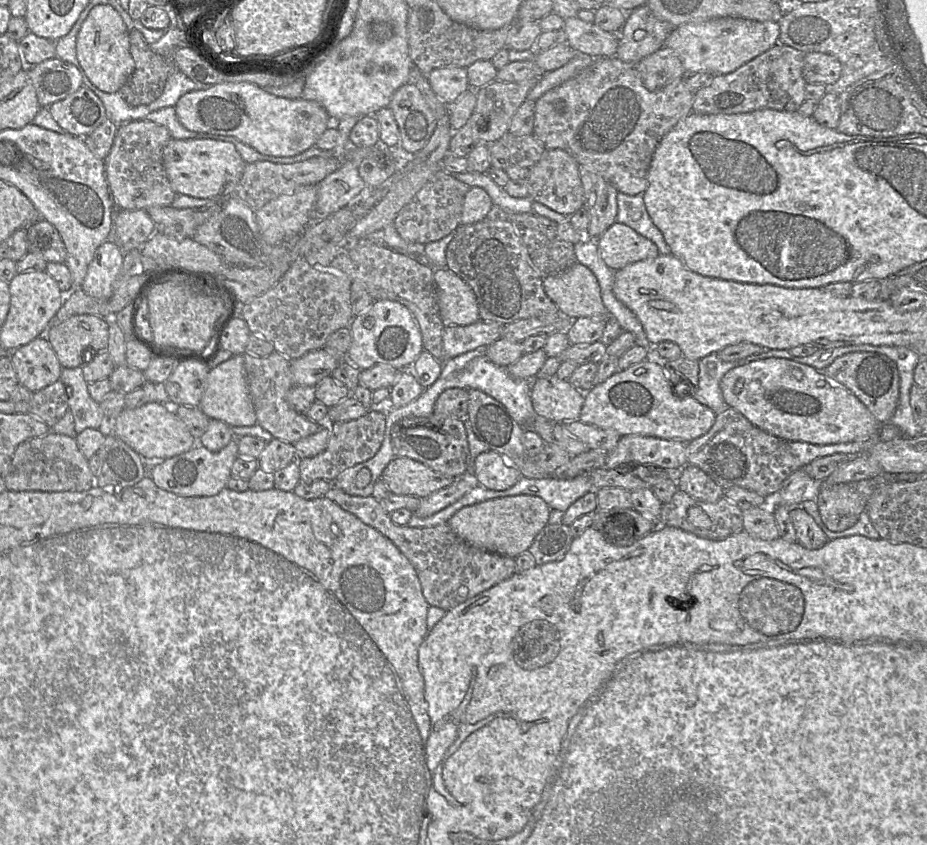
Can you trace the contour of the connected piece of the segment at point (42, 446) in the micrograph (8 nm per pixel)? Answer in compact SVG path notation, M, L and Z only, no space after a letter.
M50 430L18 445L4 481L11 491L86 491L95 485L88 461L79 450L75 437Z

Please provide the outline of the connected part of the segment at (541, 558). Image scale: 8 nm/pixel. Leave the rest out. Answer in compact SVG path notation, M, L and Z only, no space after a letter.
M548 524L535 537L528 551L536 565L545 564L564 557L573 539L568 525Z

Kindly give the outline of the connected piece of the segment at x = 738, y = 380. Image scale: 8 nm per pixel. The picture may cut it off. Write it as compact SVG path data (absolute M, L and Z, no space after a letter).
M766 358L729 370L721 379L725 403L741 413L757 428L784 440L824 445L863 440L880 424L867 407L846 387L826 376L823 371L782 358Z

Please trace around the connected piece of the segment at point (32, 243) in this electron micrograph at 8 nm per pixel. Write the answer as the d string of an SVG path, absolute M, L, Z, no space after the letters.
M40 218L26 229L29 253L40 255L48 263L65 263L67 251L64 242L49 221Z

